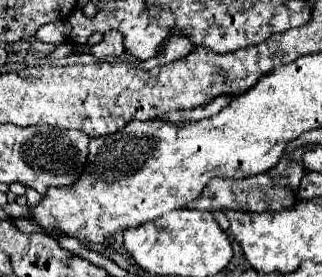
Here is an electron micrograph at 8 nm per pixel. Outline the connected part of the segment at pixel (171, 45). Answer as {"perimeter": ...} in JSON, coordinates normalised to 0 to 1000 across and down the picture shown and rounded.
{"perimeter":[[[525,126],[525,141],[512,141],[512,170],[500,170],[500,199],[481,199],[463,220],[438,220],[432,242],[475,249],[488,235],[537,227],[537,220],[575,206],[593,177],[599,177],[599,155],[587,155],[587,141],[575,141],[575,126]]]}

